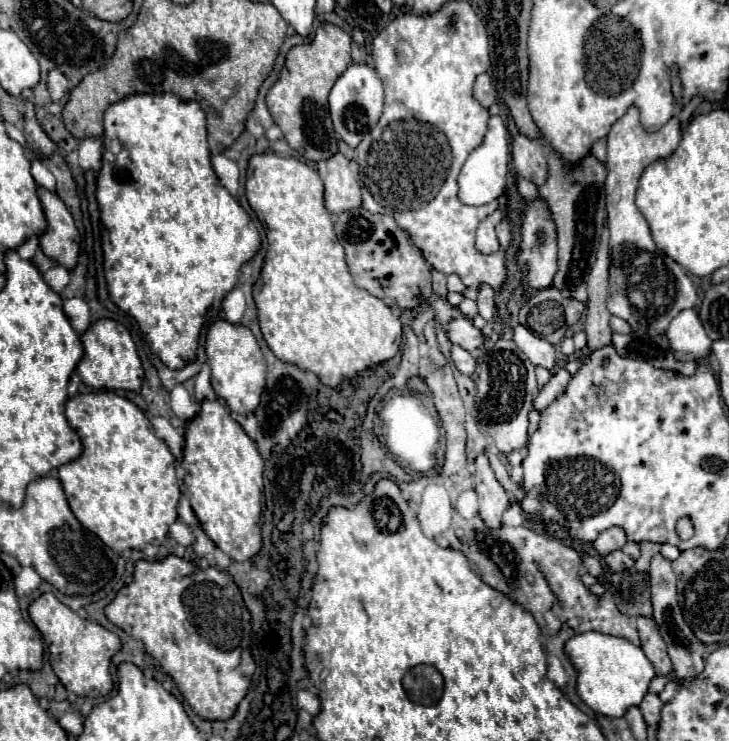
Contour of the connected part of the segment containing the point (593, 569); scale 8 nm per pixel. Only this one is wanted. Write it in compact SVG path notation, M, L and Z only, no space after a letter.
M588 554L582 558L582 568L592 576L602 576L606 572L606 568L600 564L600 560L594 556L588 556Z

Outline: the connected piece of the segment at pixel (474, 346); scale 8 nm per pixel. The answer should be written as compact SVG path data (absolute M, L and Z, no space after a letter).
M460 316L460 318L454 318L448 326L446 326L446 334L448 334L448 340L452 344L458 344L462 346L464 350L468 352L474 352L482 346L484 342L484 336L478 328L474 328L472 320L468 320L466 316Z

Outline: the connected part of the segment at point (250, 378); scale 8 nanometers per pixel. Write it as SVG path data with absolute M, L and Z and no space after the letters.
M216 320L208 326L206 332L206 356L212 372L212 388L218 394L218 398L222 398L232 412L254 412L266 384L266 362L254 334L242 324Z

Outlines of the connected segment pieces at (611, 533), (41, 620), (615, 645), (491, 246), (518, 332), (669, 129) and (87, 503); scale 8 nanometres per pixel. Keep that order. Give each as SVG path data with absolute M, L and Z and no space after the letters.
M608 528L604 530L596 540L594 540L594 550L600 554L600 556L606 556L608 552L614 552L614 550L620 550L624 544L626 544L626 534L622 528Z
M44 592L36 600L32 600L28 614L30 620L36 624L36 628L40 630L44 642L48 644L52 670L66 690L78 696L92 696L92 698L106 696L112 690L110 660L120 650L120 638L114 632L106 630L94 620L80 618L66 604L62 604L52 592Z
M582 632L566 642L564 652L578 674L576 692L594 712L620 718L626 716L630 706L640 706L654 676L652 662L646 658L640 646L634 646L628 640L620 640L620 636L604 636L602 632Z
M496 210L494 216L486 216L476 231L476 248L482 252L482 254L494 254L500 250L500 242L496 236L496 227L504 218L504 212L502 210Z
M516 324L514 330L512 330L512 334L514 334L514 338L512 338L514 344L528 356L528 360L534 366L544 366L548 370L554 368L554 364L556 364L556 346L554 344L550 344L544 338L534 336L522 324Z
M630 106L626 114L612 126L608 134L608 160L606 160L606 210L610 228L610 296L608 310L630 322L638 334L662 334L668 322L684 308L694 308L696 288L684 268L670 260L656 248L648 222L634 202L636 186L642 170L658 158L668 158L680 142L680 120L674 116L656 132L648 132L640 122L640 112Z
M100 390L72 396L66 402L66 418L82 440L82 454L60 466L58 478L78 522L114 552L162 544L168 526L178 516L176 502L180 488L176 458L168 446L156 438L146 414L128 398Z

